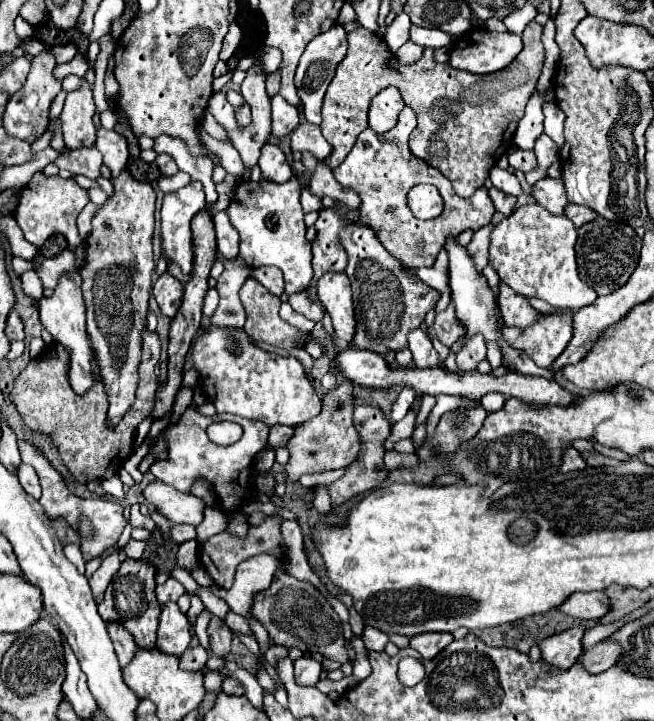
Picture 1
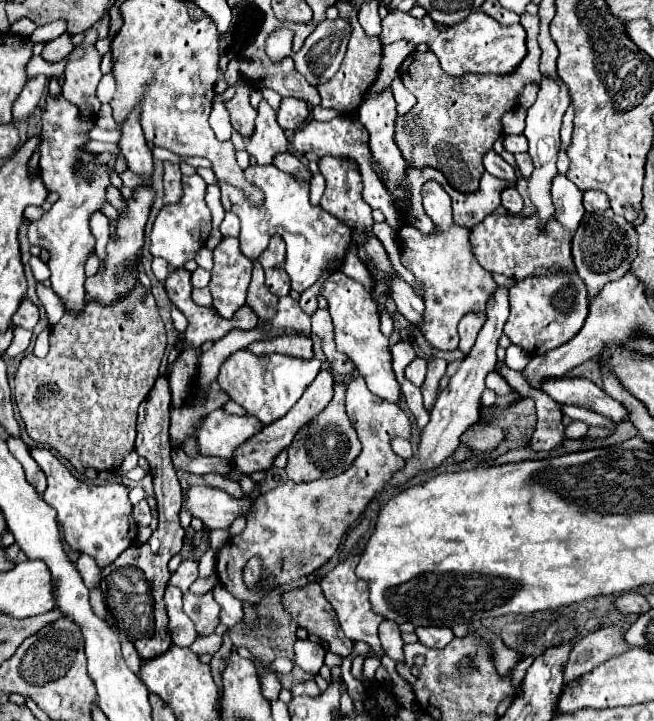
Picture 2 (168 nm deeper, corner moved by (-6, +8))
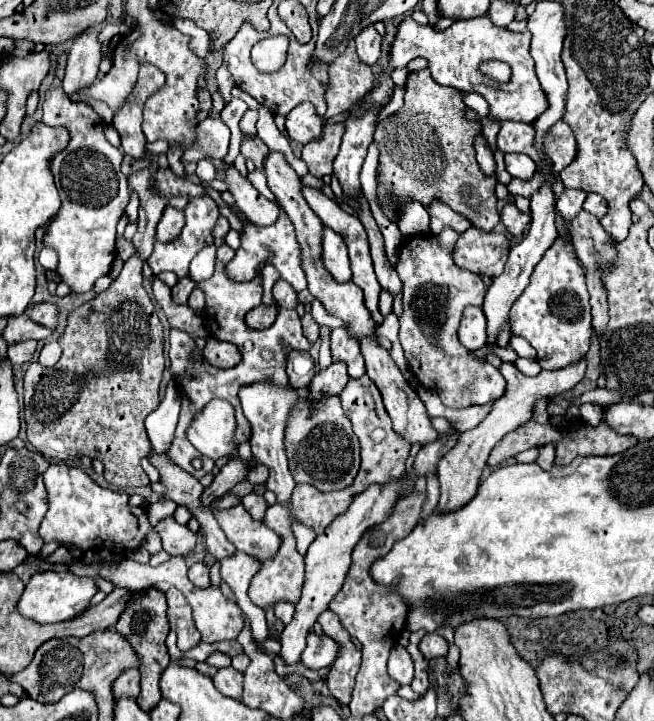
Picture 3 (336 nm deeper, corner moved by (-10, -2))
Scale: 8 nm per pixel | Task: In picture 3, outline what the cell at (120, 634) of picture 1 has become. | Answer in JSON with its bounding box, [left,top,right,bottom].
[113,670,139,698]

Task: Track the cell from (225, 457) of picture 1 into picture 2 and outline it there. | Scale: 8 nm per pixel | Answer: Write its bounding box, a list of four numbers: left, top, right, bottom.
[199,410,263,460]

